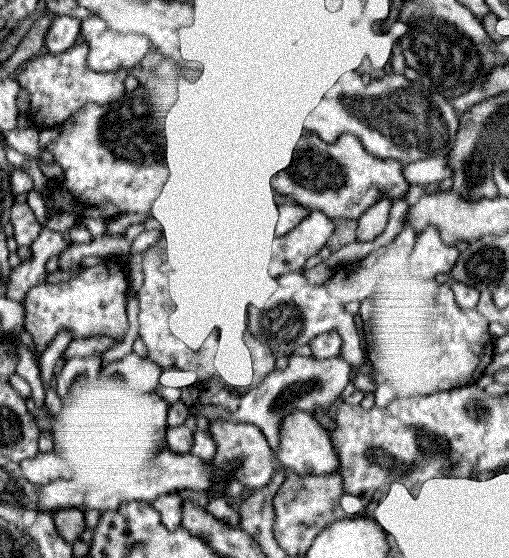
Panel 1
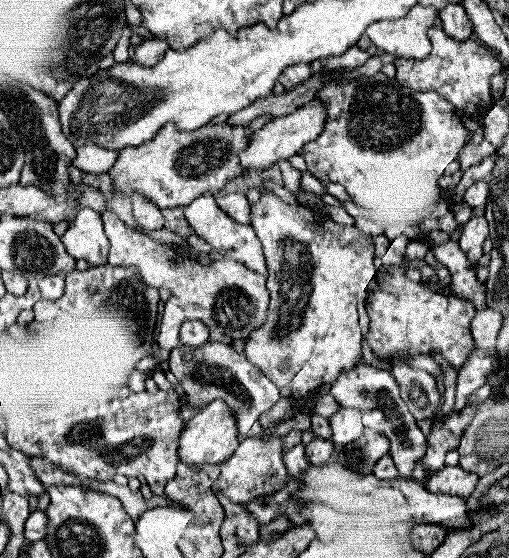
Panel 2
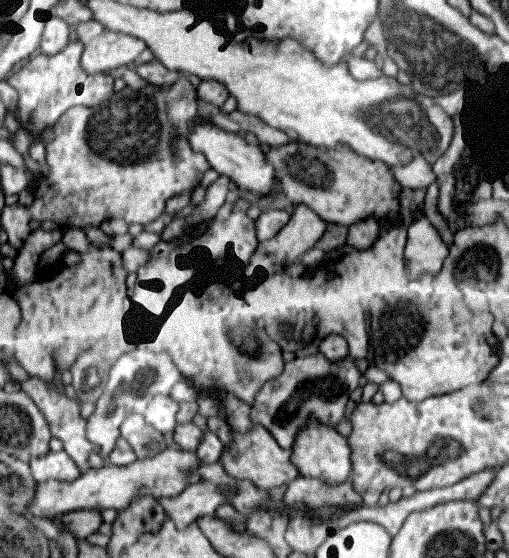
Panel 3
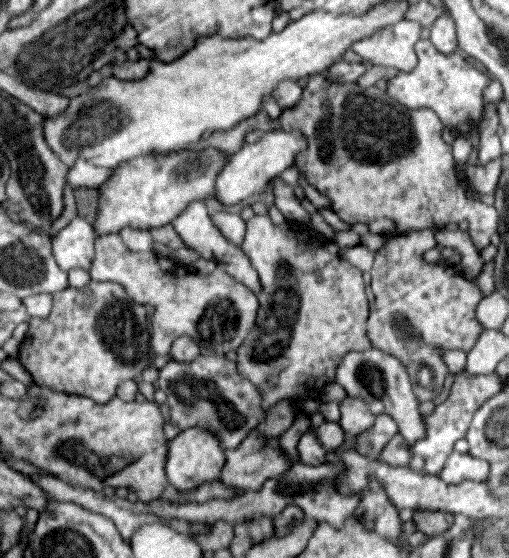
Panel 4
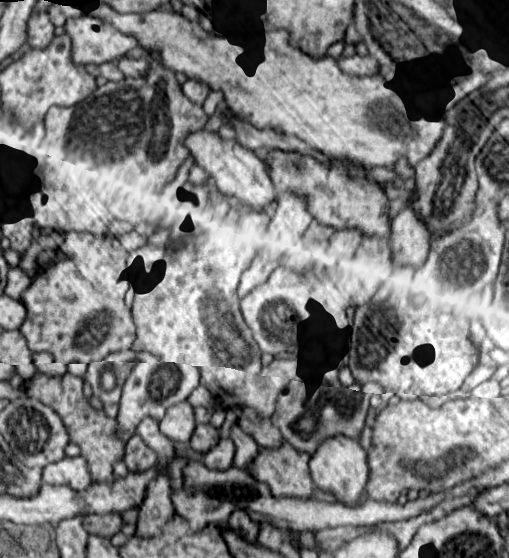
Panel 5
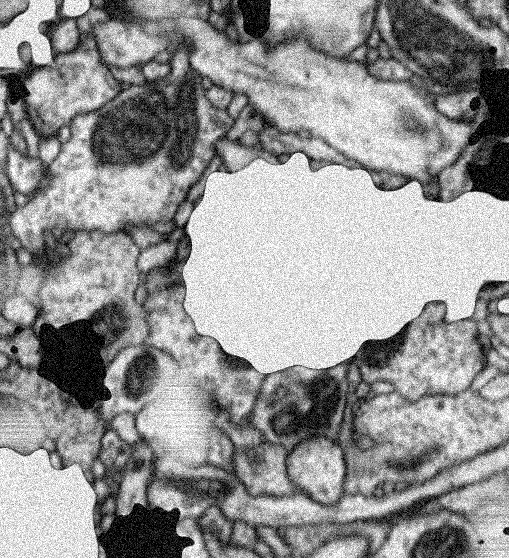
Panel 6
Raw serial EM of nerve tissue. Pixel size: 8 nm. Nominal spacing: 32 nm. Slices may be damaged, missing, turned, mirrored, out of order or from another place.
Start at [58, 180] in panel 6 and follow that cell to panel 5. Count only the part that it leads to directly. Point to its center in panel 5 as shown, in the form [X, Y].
[109, 157]

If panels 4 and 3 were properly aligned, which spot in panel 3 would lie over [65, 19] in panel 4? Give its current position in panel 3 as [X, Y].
[434, 19]

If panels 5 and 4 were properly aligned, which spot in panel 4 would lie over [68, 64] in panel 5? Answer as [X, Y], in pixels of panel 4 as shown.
[415, 68]

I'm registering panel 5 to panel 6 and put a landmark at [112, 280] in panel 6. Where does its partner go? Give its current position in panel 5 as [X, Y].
[102, 282]

